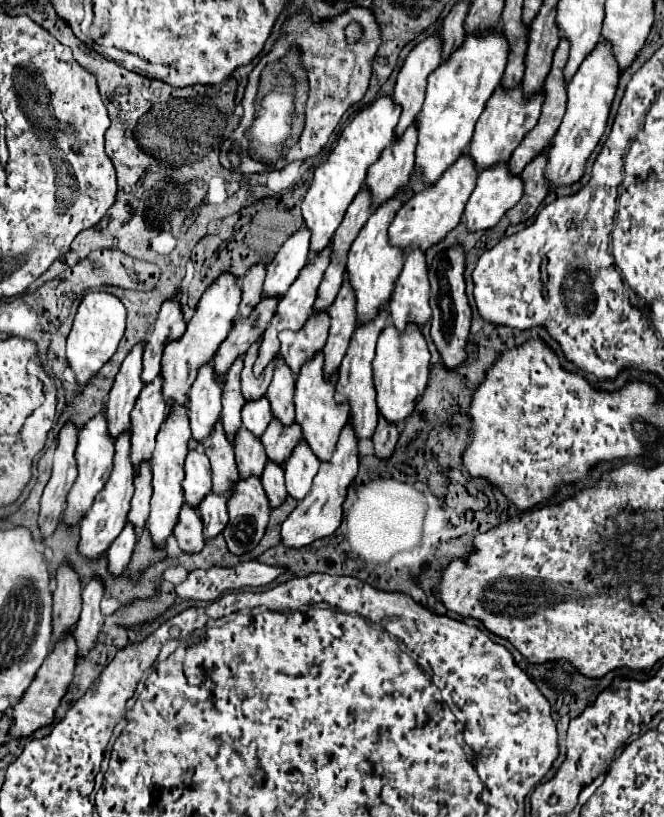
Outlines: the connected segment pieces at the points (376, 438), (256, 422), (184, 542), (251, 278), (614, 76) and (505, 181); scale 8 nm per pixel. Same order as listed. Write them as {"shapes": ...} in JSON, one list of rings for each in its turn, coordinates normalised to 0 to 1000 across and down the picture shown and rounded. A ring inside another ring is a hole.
{"shapes":[[[[571,510],[571,520],[562,530],[562,545],[565,545],[565,559],[586,562],[601,537],[601,528],[595,520],[583,518],[577,510]]],[[[393,486],[387,491],[372,491],[363,503],[363,513],[366,523],[375,525],[390,537],[408,515],[408,501],[402,486]]],[[[276,618],[273,623],[273,630],[270,630],[270,640],[261,650],[261,655],[267,657],[267,665],[270,665],[270,672],[276,677],[300,677],[309,667],[309,660],[306,660],[306,650],[303,650],[303,630],[297,623],[285,621],[285,618]]],[[[381,324],[372,337],[363,341],[363,373],[360,386],[369,390],[378,386],[381,376],[396,364],[396,339],[399,339],[399,324]]],[[[902,53],[890,65],[890,70],[878,75],[878,80],[872,82],[872,89],[866,89],[866,94],[854,104],[854,136],[824,187],[821,222],[827,231],[863,226],[881,214],[881,200],[911,160],[929,99],[932,99],[932,84],[920,65],[920,55]]],[[[764,200],[745,202],[742,207],[730,207],[718,217],[718,229],[709,236],[700,258],[697,258],[697,273],[703,275],[703,283],[733,283],[742,280],[755,266],[782,248],[788,239],[788,222],[785,217],[773,217],[764,207]]]]}

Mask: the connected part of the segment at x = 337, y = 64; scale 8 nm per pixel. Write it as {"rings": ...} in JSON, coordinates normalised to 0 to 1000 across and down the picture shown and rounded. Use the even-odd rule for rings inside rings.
{"rings":[[[526,11],[520,13],[517,18],[505,21],[502,26],[489,26],[489,28],[468,28],[462,18],[447,18],[435,26],[429,26],[426,31],[429,35],[429,45],[417,50],[414,60],[399,67],[390,80],[378,87],[375,92],[375,104],[369,109],[369,119],[366,119],[366,146],[360,151],[360,155],[351,160],[351,173],[357,173],[360,182],[363,177],[372,177],[366,173],[366,163],[378,155],[378,143],[384,141],[384,133],[381,133],[381,126],[384,126],[384,116],[387,116],[387,106],[390,106],[390,94],[393,94],[393,87],[402,77],[414,77],[420,72],[429,70],[429,65],[438,60],[438,58],[447,58],[453,65],[453,77],[462,87],[462,99],[465,99],[465,121],[462,121],[462,129],[459,129],[459,155],[456,155],[456,163],[453,163],[453,170],[450,175],[444,175],[429,197],[438,200],[438,197],[447,197],[447,195],[462,195],[462,192],[474,192],[492,175],[495,165],[502,163],[502,158],[508,155],[511,146],[517,143],[517,138],[538,124],[547,121],[550,111],[553,111],[553,104],[556,104],[556,97],[559,97],[559,75],[571,60],[571,33],[565,28],[565,21],[556,11]],[[526,28],[541,28],[547,40],[544,40],[544,48],[532,55],[526,55],[520,50],[520,33]]]}

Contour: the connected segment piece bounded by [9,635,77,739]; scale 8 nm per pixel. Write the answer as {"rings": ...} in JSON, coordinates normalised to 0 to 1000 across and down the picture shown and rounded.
{"rings":[[[101,777],[92,787],[83,789],[83,794],[71,802],[71,809],[59,816],[59,824],[53,829],[53,834],[44,838],[41,848],[32,853],[29,863],[20,865],[20,887],[14,892],[14,900],[17,902],[44,902],[47,897],[53,897],[56,892],[68,890],[68,887],[77,887],[80,885],[80,878],[83,878],[83,868],[89,865],[89,858],[95,856],[98,846],[101,846],[101,838],[107,836],[110,831],[110,819],[116,814],[116,789],[110,785],[107,777]]]}

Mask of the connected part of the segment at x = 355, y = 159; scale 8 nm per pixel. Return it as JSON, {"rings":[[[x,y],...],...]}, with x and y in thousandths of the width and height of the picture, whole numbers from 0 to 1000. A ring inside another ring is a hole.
{"rings":[[[571,119],[565,126],[559,126],[553,133],[544,133],[532,143],[532,148],[517,158],[508,180],[495,187],[492,197],[477,202],[471,224],[453,248],[453,263],[459,278],[468,283],[465,322],[474,317],[477,310],[483,310],[498,297],[498,290],[511,278],[511,271],[517,268],[523,251],[529,251],[535,236],[541,236],[541,231],[547,229],[556,202],[562,202],[571,195],[571,187],[577,187],[583,177],[589,177],[598,148],[601,148],[601,131],[592,126],[589,119]]]}

